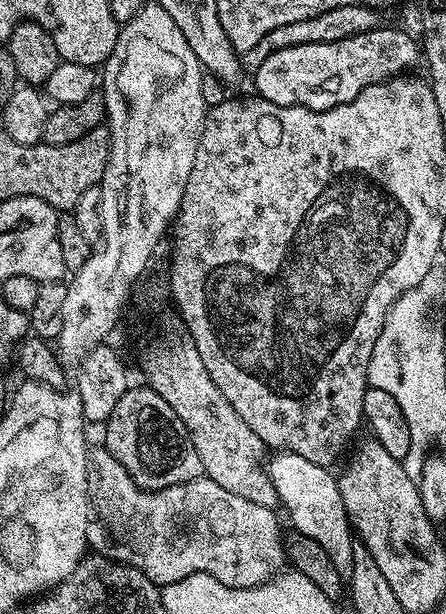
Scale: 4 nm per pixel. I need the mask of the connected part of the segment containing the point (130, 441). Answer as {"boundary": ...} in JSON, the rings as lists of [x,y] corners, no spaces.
{"boundary":[[[133,385],[129,388],[108,420],[103,423],[104,442],[103,449],[109,450],[130,472],[134,484],[138,484],[143,490],[161,490],[178,484],[186,484],[190,480],[201,477],[204,474],[202,460],[198,460],[198,452],[194,452],[194,444],[174,408],[158,396],[147,385]]]}

